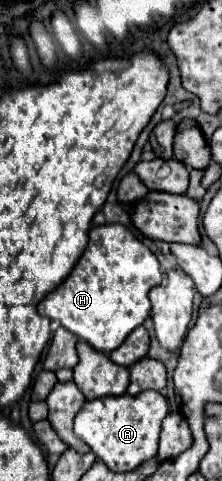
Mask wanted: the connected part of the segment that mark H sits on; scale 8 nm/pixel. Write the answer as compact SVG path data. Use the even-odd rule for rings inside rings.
M120 224L92 226L88 236L90 236L88 246L80 260L76 262L76 266L72 268L70 276L38 304L38 312L50 320L58 320L66 330L76 334L80 340L86 340L98 352L108 354L114 348L118 348L124 342L124 338L148 318L150 314L148 292L162 282L162 272L156 256L130 230L126 230Z

